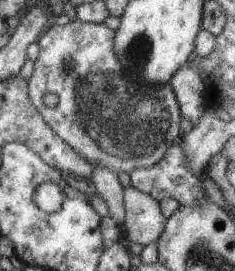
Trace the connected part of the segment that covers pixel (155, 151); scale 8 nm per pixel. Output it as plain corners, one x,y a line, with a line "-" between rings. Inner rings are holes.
76,20
67,25
57,25
54,21
51,26
39,37
37,40
37,45
39,46
39,57
37,57
37,61
35,61
35,70
33,71
33,75
28,79
28,93
31,97
31,101
33,101
33,105
35,108
41,113
43,119
47,125
73,149
73,151
77,151
83,159
87,159
91,166
93,165
101,165
101,167
111,167
111,171
115,171
115,173
130,173
133,169
138,169
141,167
145,169
145,167
151,167
151,165
155,165
157,161
161,161
163,159
163,155
167,153
167,149
175,145
175,143
182,143
182,130
180,129
181,123
181,111
179,103
177,102
174,91
172,90
172,86
170,84
167,85
159,85
159,87
150,87
149,89
142,83
137,83
135,80
128,78
125,75
122,65
119,63
118,58
115,57
115,51
113,49
113,37
115,37
115,31
113,29
109,29
107,25
103,22
101,24
93,24
93,23
85,23
80,20
-
47,93
53,93
57,95
59,98
58,104
55,107
47,107
44,103
43,97

